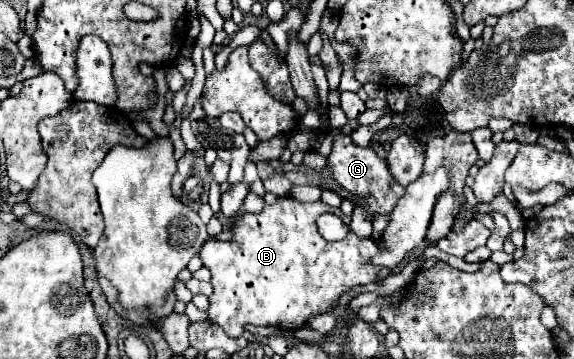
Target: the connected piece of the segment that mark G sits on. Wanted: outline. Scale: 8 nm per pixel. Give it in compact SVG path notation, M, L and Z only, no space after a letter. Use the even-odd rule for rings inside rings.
M337 136L333 140L333 150L327 156L327 160L329 160L327 168L329 168L331 178L337 180L351 194L357 194L367 200L367 204L365 202L359 202L359 204L369 214L369 218L373 218L373 214L389 214L395 208L397 200L405 194L405 188L401 188L393 180L387 164L383 160L379 160L379 156L371 148L355 146L349 136Z

